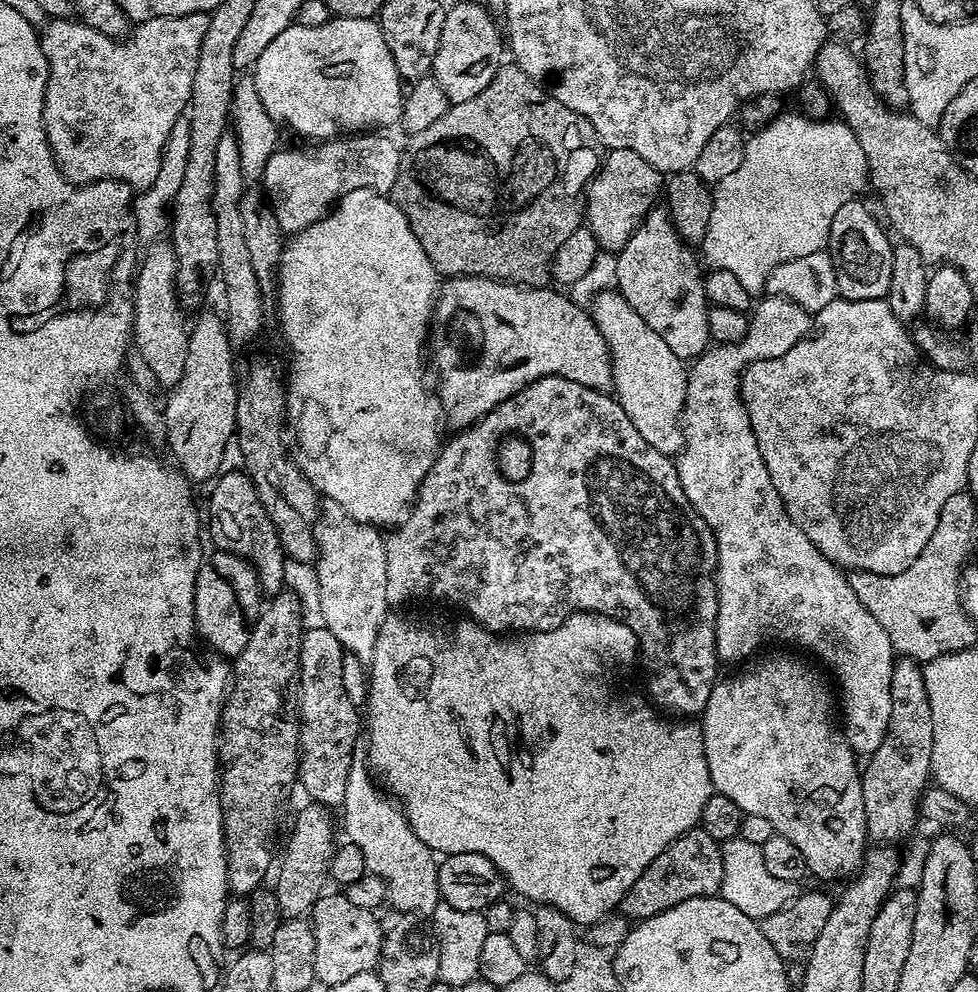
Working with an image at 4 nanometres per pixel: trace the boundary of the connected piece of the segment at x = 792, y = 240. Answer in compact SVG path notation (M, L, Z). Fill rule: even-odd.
M781 111L773 116L759 130L753 131L756 132L753 136L749 135L747 137L742 166L738 166L738 170L734 170L734 174L728 175L727 178L722 178L712 188L710 226L706 230L702 241L702 249L704 248L704 256L702 252L703 263L709 269L721 268L722 270L730 270L730 274L734 274L738 278L738 282L742 282L742 286L746 286L746 290L753 294L760 294L765 291L768 275L778 266L782 266L782 262L790 262L794 258L802 258L806 254L825 251L828 246L830 222L834 222L834 214L838 214L838 210L842 210L842 206L846 206L846 202L857 199L861 195L860 191L863 190L864 184L866 188L866 185L869 183L866 154L862 150L858 138L854 138L854 134L849 130L847 124L836 118L809 118L799 111L797 111L798 113L783 112Z

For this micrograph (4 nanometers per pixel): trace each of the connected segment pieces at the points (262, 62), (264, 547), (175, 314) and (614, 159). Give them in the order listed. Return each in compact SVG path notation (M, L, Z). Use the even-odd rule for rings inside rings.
M341 16L327 20L322 26L302 26L293 23L292 27L282 30L282 34L278 34L278 38L274 38L274 42L270 42L266 50L262 50L262 58L258 58L256 67L250 76L250 83L258 90L258 98L262 98L262 106L266 106L266 114L270 114L270 118L275 120L277 125L285 129L286 127L293 128L300 136L313 136L311 139L316 142L340 138L345 134L364 134L369 130L384 130L387 129L384 128L387 124L395 125L400 119L400 111L404 109L406 95L398 74L398 66L394 66L390 46L386 46L386 38L382 34L379 23L366 18L342 18Z
M243 470L228 472L216 480L212 493L208 496L208 512L206 508L206 536L212 539L212 548L229 552L249 560L260 579L260 587L265 593L275 594L285 587L283 564L286 559L284 547L276 533L270 514L266 514L266 506L258 498L258 490L254 490L254 482Z
M160 238L147 245L148 253L140 264L140 273L136 276L136 292L131 293L132 298L132 340L135 351L140 352L151 370L157 375L157 381L162 386L171 386L182 378L182 370L186 366L188 357L188 333L189 325L184 325L184 312L180 309L181 297L176 290L176 255L171 243L167 239Z
M611 149L604 164L593 175L586 189L586 227L594 234L601 249L613 254L634 234L651 208L657 207L656 195L662 192L662 174L634 150Z

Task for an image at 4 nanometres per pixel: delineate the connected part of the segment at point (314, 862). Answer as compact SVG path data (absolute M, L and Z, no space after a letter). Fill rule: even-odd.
M315 802L306 804L296 816L294 826L286 846L282 864L278 866L278 878L274 883L274 891L278 898L279 910L285 919L305 917L313 905L325 893L329 881L330 860L336 845L334 828L329 812L323 805Z

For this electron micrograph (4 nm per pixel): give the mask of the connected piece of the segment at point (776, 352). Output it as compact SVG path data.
M765 295L763 299L764 301L761 304L759 301L751 309L746 338L742 338L736 344L716 344L691 361L688 368L688 385L686 386L684 415L682 417L684 447L680 449L674 460L678 482L682 482L682 490L690 502L690 506L694 506L696 513L716 533L715 577L716 597L718 598L716 659L723 663L725 660L728 664L736 664L739 660L744 660L747 656L754 655L763 644L797 644L798 647L805 648L808 652L813 652L822 663L828 664L829 670L836 675L836 680L840 683L841 690L844 691L841 696L838 696L838 700L839 703L840 700L844 703L844 724L842 720L842 731L845 738L848 739L848 745L851 746L853 752L867 758L872 755L874 750L878 750L878 746L882 746L882 738L886 738L886 730L890 726L890 678L892 677L892 666L894 663L892 643L886 634L886 630L882 630L882 626L878 626L878 618L874 618L874 614L870 614L870 610L866 610L866 606L862 606L862 602L858 602L858 594L854 594L854 590L848 585L847 575L837 568L836 565L831 564L814 546L814 542L810 542L810 538L806 538L806 534L802 534L799 526L790 518L790 514L786 514L782 498L778 494L778 490L774 490L774 482L770 482L770 470L766 470L766 462L762 462L762 454L758 450L758 438L754 438L754 430L750 426L748 411L744 405L744 400L740 396L740 377L744 375L744 370L754 362L762 362L766 358L782 358L782 354L786 354L786 350L790 350L790 346L798 346L798 342L802 342L809 336L814 328L813 317L790 298Z

